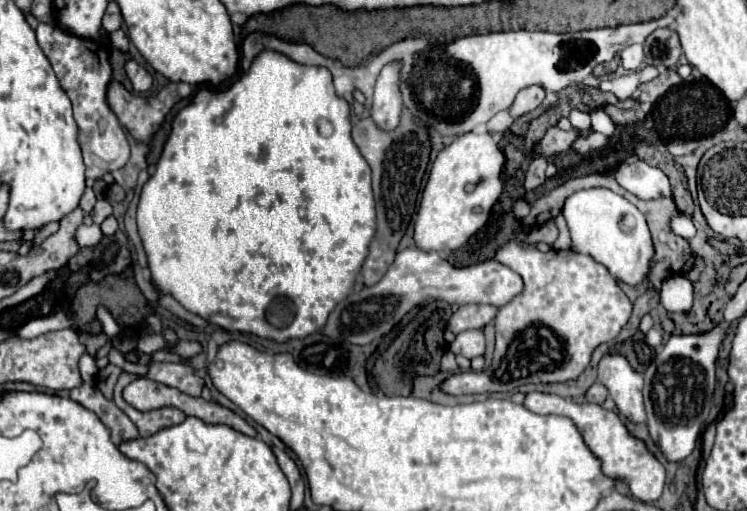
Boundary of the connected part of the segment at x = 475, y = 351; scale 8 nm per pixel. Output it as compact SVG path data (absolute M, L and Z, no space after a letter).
M463 331L455 337L455 341L449 345L449 349L455 355L463 355L467 359L473 359L477 355L485 353L485 337L483 331Z

